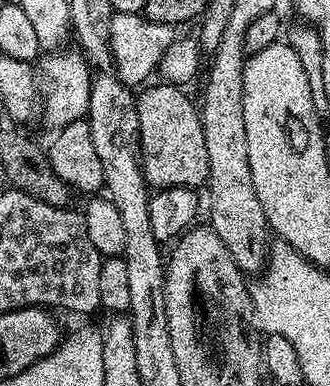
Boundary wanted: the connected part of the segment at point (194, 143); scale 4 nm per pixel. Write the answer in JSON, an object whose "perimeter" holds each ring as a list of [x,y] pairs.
{"perimeter":[[[155,82],[144,87],[135,101],[139,123],[139,159],[143,166],[143,177],[155,190],[161,188],[199,190],[207,182],[209,154],[205,150],[205,134],[201,130],[199,108],[196,101],[194,104],[183,92],[186,91],[182,87],[166,82]]]}

